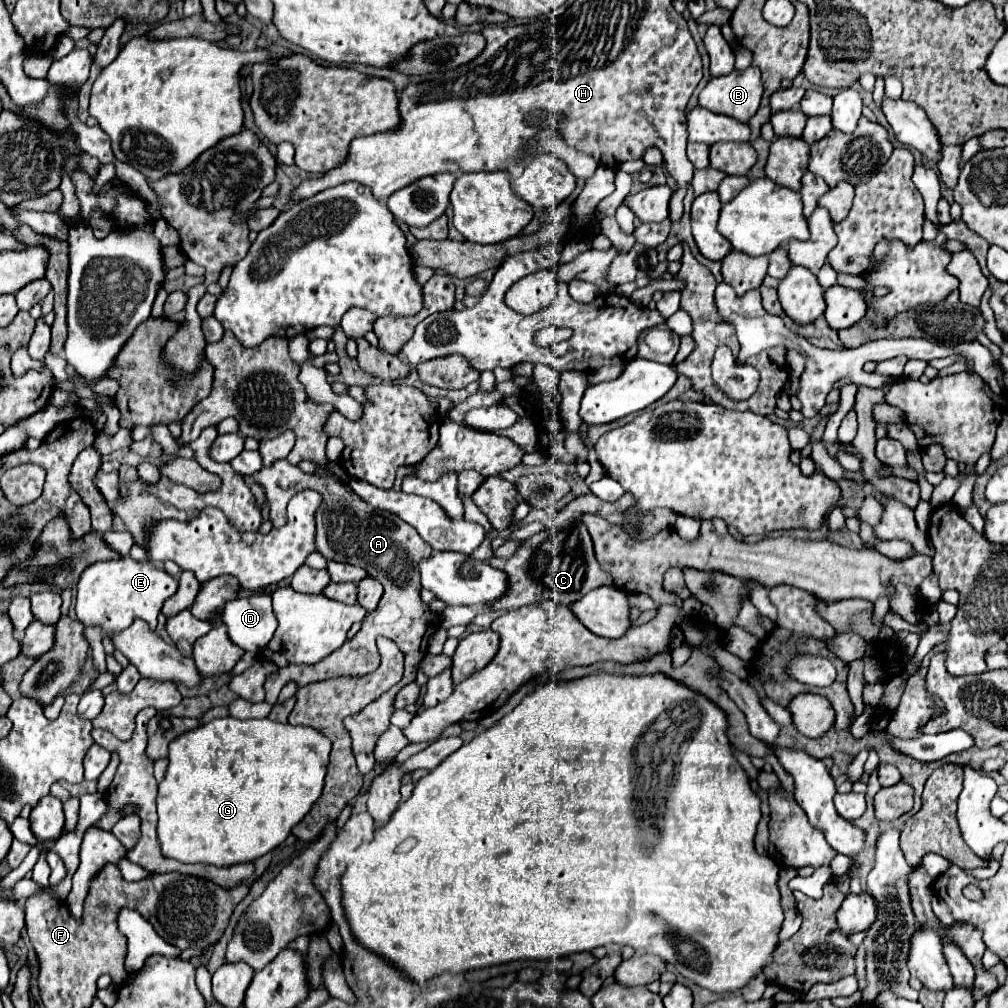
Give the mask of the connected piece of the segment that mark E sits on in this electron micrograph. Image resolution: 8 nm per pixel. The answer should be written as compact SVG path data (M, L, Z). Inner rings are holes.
M122 557L86 567L76 587L76 613L84 625L100 625L106 633L118 633L140 617L154 631L162 603L178 589L178 577L168 575L154 561L134 561L132 557Z

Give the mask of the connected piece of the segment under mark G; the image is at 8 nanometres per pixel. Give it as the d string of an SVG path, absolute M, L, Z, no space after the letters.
M214 719L210 723L204 723L192 731L186 731L184 735L180 735L178 739L174 739L170 743L170 755L168 755L168 771L164 781L158 785L158 797L156 797L156 805L158 805L158 843L162 849L162 855L168 859L178 859L182 863L206 863L206 865L216 865L216 867L224 867L224 865L236 865L236 863L252 863L258 857L266 855L268 851L276 849L288 835L290 829L310 811L310 807L314 805L314 801L320 797L322 787L324 787L324 775L326 775L326 765L328 765L328 753L330 753L330 741L318 733L312 727L294 727L294 725L284 725L284 723L276 723L270 719L248 719L248 721L240 721L240 719Z

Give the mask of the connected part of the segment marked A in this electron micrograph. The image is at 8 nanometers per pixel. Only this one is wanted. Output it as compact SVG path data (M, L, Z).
M282 459L282 461L276 461L274 467L264 469L258 475L244 477L246 481L258 481L264 485L266 501L270 503L270 519L272 519L273 528L280 528L287 523L286 507L290 497L296 491L302 491L302 489L318 491L322 495L322 505L316 511L316 549L330 561L342 561L342 563L364 567L372 579L382 583L384 599L380 599L380 605L376 607L376 611L372 611L364 617L362 629L352 639L348 639L340 649L336 649L332 655L324 657L322 661L318 661L314 665L288 665L288 667L282 667L282 669L276 669L274 673L270 673L266 679L266 701L270 705L274 705L280 689L290 681L296 683L298 687L304 687L312 681L316 683L316 681L344 677L344 675L360 677L360 675L368 675L368 673L376 671L376 667L380 665L376 637L382 635L382 637L394 641L398 645L398 649L403 652L404 677L398 685L394 685L392 691L384 693L382 697L378 697L378 701L372 701L360 713L350 715L344 721L344 727L348 729L348 735L352 739L354 753L360 753L360 751L370 753L370 751L374 751L376 739L390 725L390 715L394 711L396 693L406 683L412 683L416 679L418 663L422 661L422 657L426 655L426 649L428 649L426 633L430 631L430 627L432 627L432 631L440 627L440 615L436 619L436 615L430 611L430 607L424 605L420 599L422 587L420 587L420 567L418 565L420 565L420 559L428 559L428 555L432 555L432 547L428 547L428 543L424 543L424 539L420 539L418 531L412 525L404 523L398 515L370 507L346 483L338 481L336 477L302 475L298 485L288 489L292 493L288 493L286 489L280 487L278 475L284 475L284 471L290 471L290 469L296 469L296 467L292 467L286 459Z

